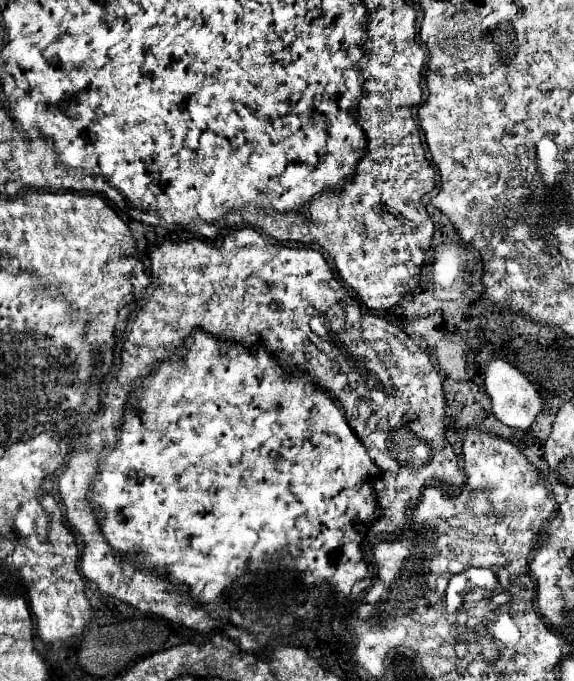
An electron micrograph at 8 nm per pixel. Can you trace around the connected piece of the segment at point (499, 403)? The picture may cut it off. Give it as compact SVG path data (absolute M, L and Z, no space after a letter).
M492 359L492 361L486 363L484 387L486 387L486 393L492 399L492 411L494 411L496 419L500 419L508 427L530 429L532 423L536 421L536 417L544 409L544 401L542 401L538 389L516 367L512 367L504 359Z

